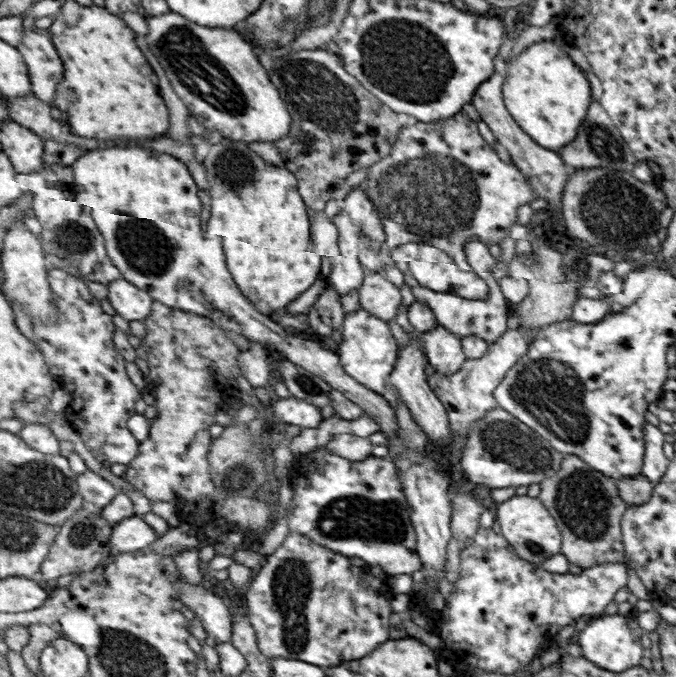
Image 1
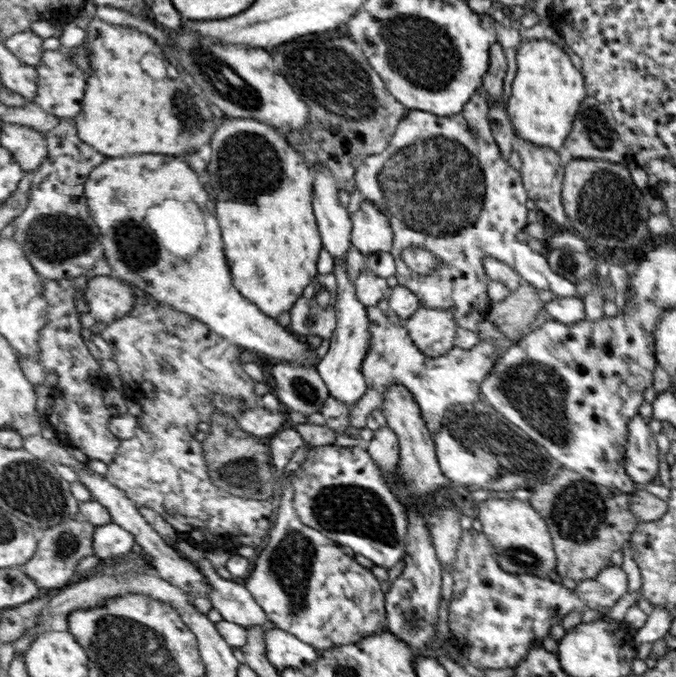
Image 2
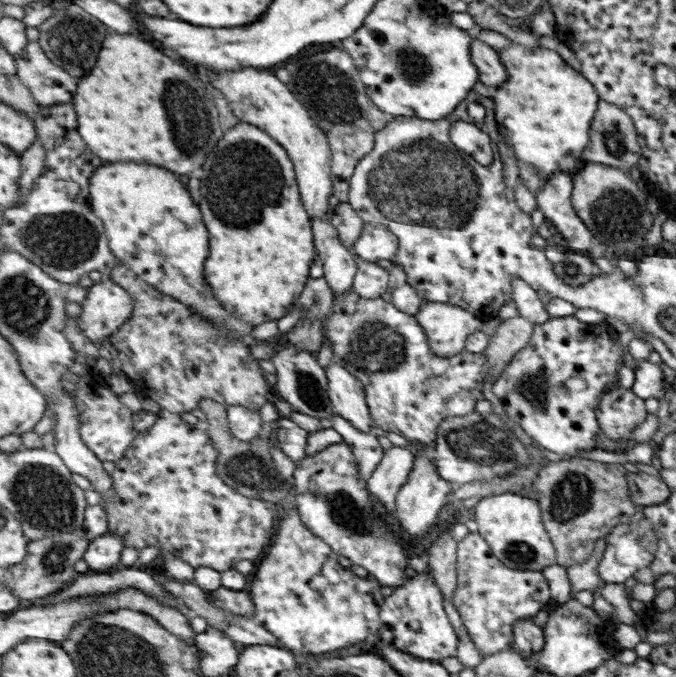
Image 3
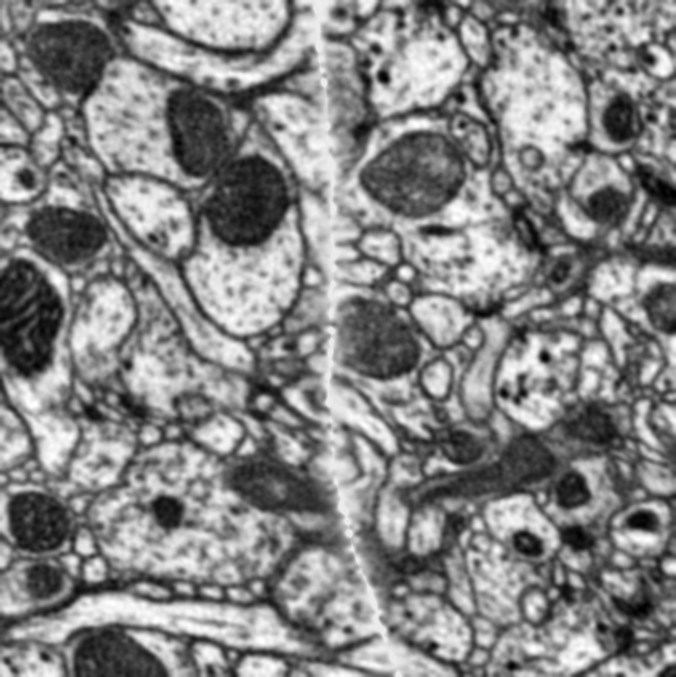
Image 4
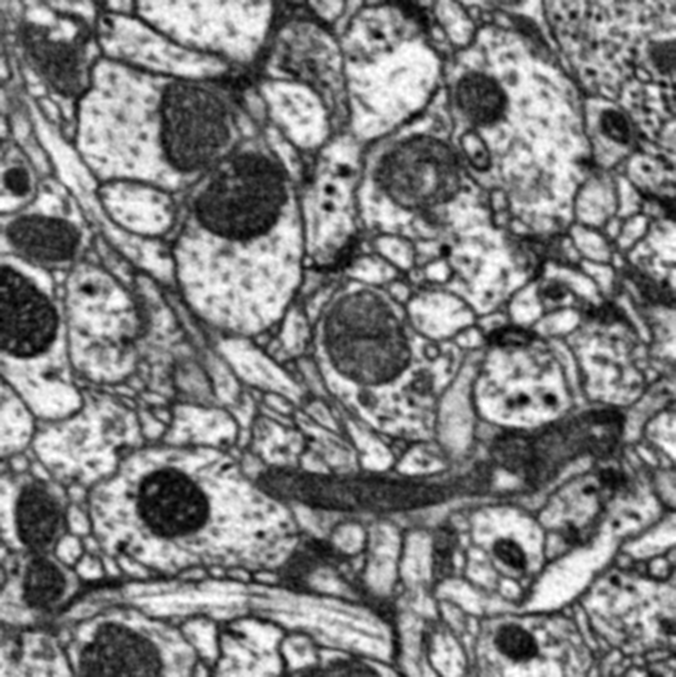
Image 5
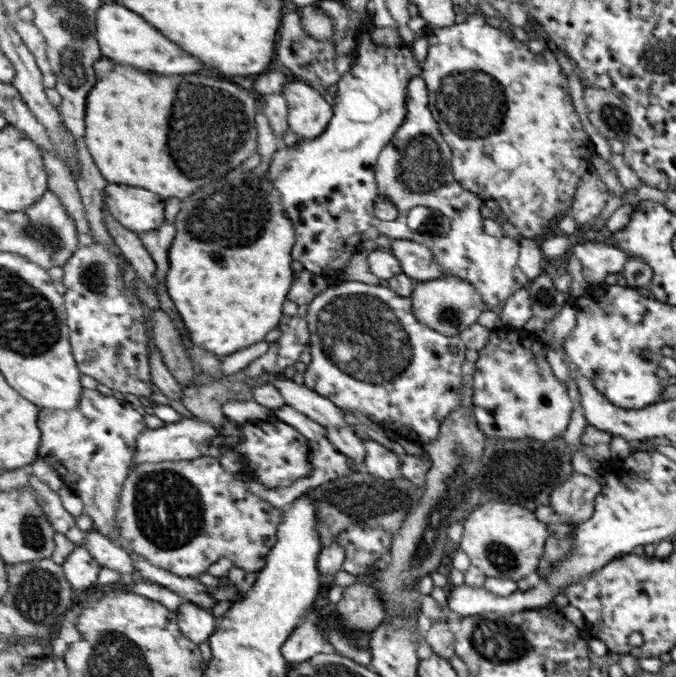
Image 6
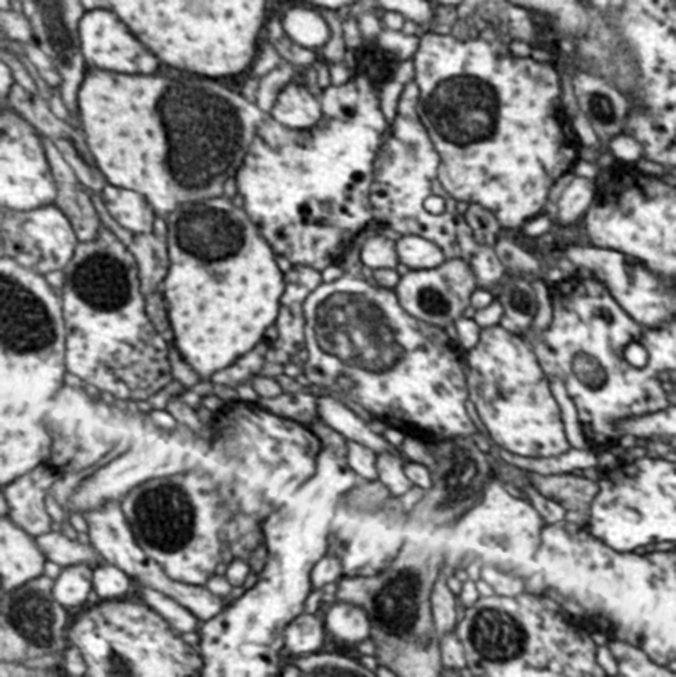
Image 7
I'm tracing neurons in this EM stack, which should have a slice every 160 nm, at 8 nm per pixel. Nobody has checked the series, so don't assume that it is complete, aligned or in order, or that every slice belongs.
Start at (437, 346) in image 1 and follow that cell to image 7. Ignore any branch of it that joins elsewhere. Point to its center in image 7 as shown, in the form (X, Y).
(439, 296)

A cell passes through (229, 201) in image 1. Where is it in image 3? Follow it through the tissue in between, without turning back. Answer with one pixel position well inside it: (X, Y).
(264, 245)

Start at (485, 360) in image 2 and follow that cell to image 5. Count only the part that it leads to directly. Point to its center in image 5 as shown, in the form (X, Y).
(371, 359)

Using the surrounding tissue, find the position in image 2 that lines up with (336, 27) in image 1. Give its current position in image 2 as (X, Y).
(350, 15)

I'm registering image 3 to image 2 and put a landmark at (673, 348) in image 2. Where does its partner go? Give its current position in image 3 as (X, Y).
(673, 340)

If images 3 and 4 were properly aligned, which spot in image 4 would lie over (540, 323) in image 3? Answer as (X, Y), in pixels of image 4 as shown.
(535, 315)

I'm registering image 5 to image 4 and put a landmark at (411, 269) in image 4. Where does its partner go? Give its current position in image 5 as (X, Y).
(415, 273)

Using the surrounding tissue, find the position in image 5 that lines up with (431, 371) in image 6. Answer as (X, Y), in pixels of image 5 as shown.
(421, 372)

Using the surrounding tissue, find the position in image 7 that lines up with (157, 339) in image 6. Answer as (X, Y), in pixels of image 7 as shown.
(157, 341)

